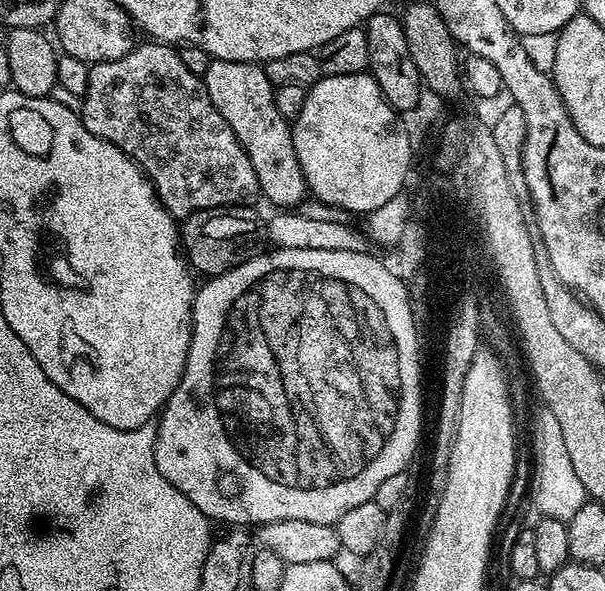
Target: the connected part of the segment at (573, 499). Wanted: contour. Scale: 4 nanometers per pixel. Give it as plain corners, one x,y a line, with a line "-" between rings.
540,408
532,418
532,506
540,518
568,522
585,501
582,480
578,480
578,472
574,472
570,452
566,452
566,440
562,440
562,428
547,408

